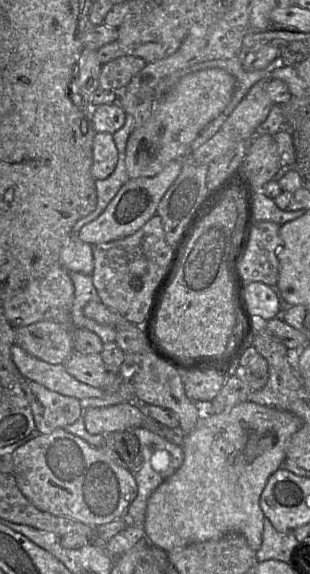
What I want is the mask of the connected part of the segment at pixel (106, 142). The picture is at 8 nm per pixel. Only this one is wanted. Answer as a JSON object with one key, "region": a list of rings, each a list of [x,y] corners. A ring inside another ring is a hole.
{"region":[[[96,133],[93,139],[91,174],[95,180],[109,177],[116,169],[118,150],[112,134]]]}

